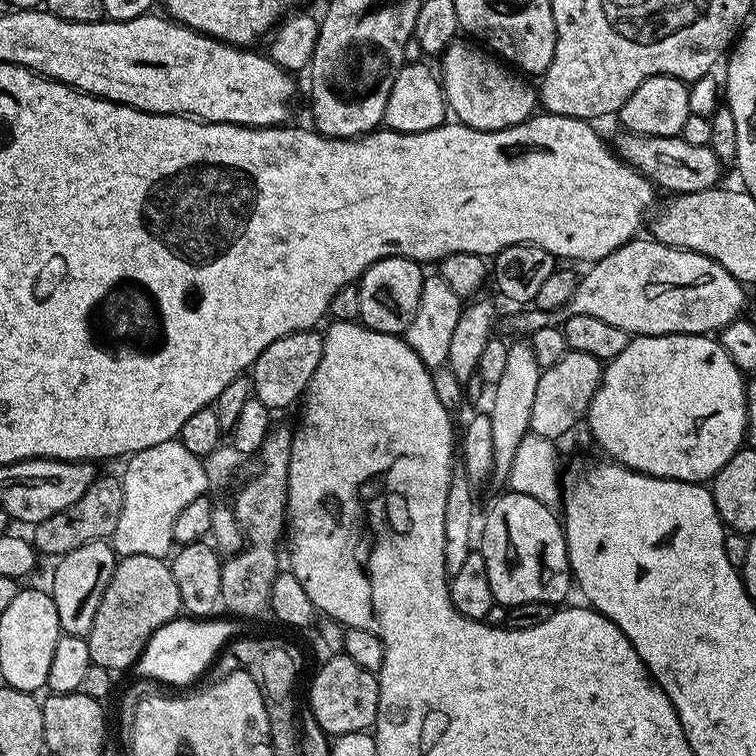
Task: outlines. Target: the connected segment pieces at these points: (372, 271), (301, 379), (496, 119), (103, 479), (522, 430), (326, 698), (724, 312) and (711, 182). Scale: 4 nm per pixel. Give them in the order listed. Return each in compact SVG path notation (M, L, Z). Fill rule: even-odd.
M391 256L374 262L359 278L358 287L362 298L362 310L359 323L370 330L378 330L382 334L399 336L414 322L414 314L418 314L418 302L422 302L422 286L426 279L421 265L404 256Z
M315 329L296 331L294 334L272 342L259 355L250 369L250 379L255 399L262 401L270 410L286 408L303 397L321 362L324 350L323 335Z
M467 39L453 40L452 47L444 51L439 61L439 75L442 77L442 89L447 107L454 113L460 112L459 119L474 130L493 132L521 124L533 115L538 108L538 92L523 75L517 74L507 63L501 62L495 55L484 56L483 47L473 48Z
M97 475L96 481L74 502L74 506L66 506L66 510L58 510L58 514L50 514L50 518L31 529L32 547L41 557L59 558L70 554L70 550L78 550L78 546L86 546L86 542L108 540L118 526L123 508L123 482L119 475Z
M524 338L513 339L508 346L509 357L506 358L505 372L502 378L491 389L492 409L487 409L490 426L494 437L494 466L495 479L507 481L510 466L514 466L514 454L518 450L518 442L530 435L530 413L534 407L534 397L538 390L538 378L541 368L531 343Z
M332 654L327 658L329 660L317 670L308 688L307 707L329 737L369 731L375 725L378 714L380 682L377 673L362 670L354 658L343 654Z
M650 236L642 237L633 237L589 267L591 269L577 281L570 298L563 306L552 310L559 327L563 327L574 314L588 314L592 318L601 318L610 326L626 330L630 336L705 335L718 332L741 317L746 290L724 266L701 252L666 246Z
M621 131L621 136L614 140L614 151L631 168L639 170L640 175L651 180L657 189L665 188L668 194L694 194L710 190L721 183L722 165L718 154L714 154L711 144L690 146L679 136L643 136L637 132Z

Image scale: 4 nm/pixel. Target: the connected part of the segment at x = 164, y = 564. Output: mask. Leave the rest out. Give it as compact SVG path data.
M145 554L121 555L116 561L110 586L106 586L106 594L102 594L98 614L94 614L94 626L90 626L86 637L93 664L113 674L119 674L123 668L131 669L152 635L177 619L181 612L178 585L174 583L172 565L167 559Z

